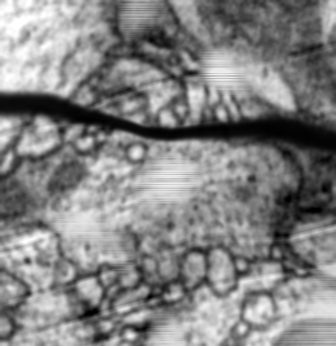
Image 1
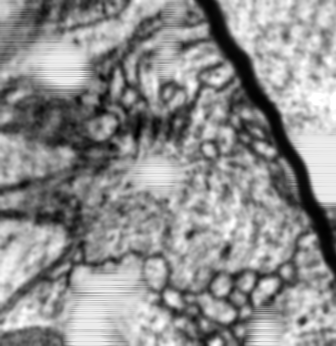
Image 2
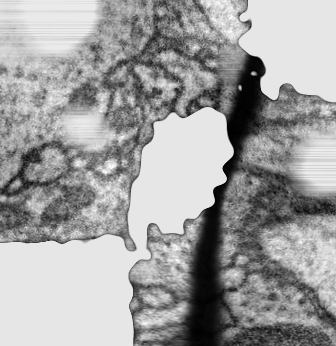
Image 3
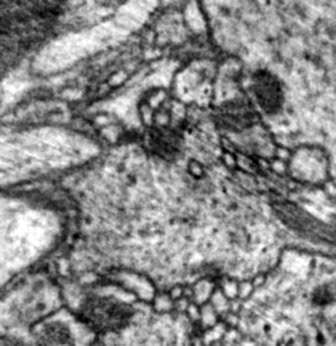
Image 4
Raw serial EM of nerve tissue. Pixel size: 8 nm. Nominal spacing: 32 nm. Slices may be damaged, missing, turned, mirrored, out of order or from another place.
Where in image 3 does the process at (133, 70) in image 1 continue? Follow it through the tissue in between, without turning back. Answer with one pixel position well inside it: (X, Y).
(195, 80)

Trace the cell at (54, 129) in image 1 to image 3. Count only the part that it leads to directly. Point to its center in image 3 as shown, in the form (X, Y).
(46, 164)

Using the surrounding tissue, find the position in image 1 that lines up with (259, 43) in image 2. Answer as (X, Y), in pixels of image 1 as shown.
(50, 45)

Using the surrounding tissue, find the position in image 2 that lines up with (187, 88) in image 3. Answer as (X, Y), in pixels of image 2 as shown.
(188, 75)

